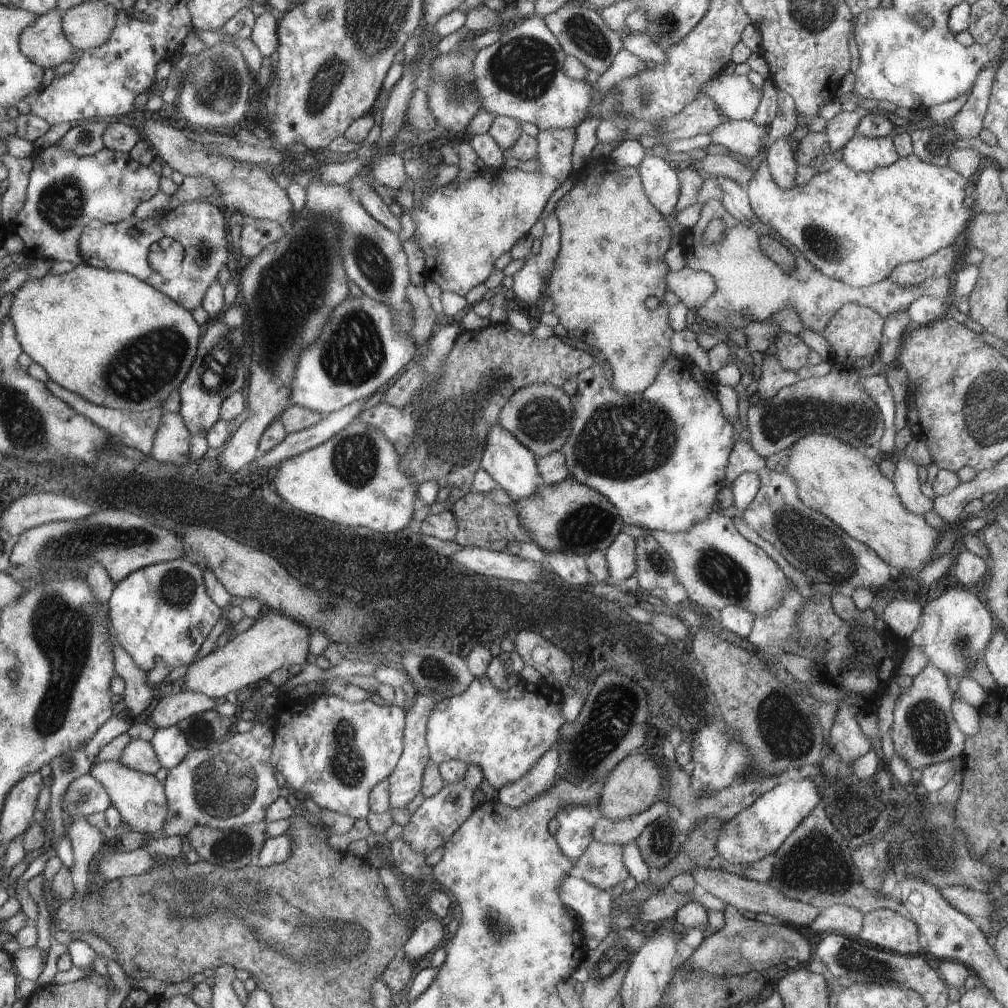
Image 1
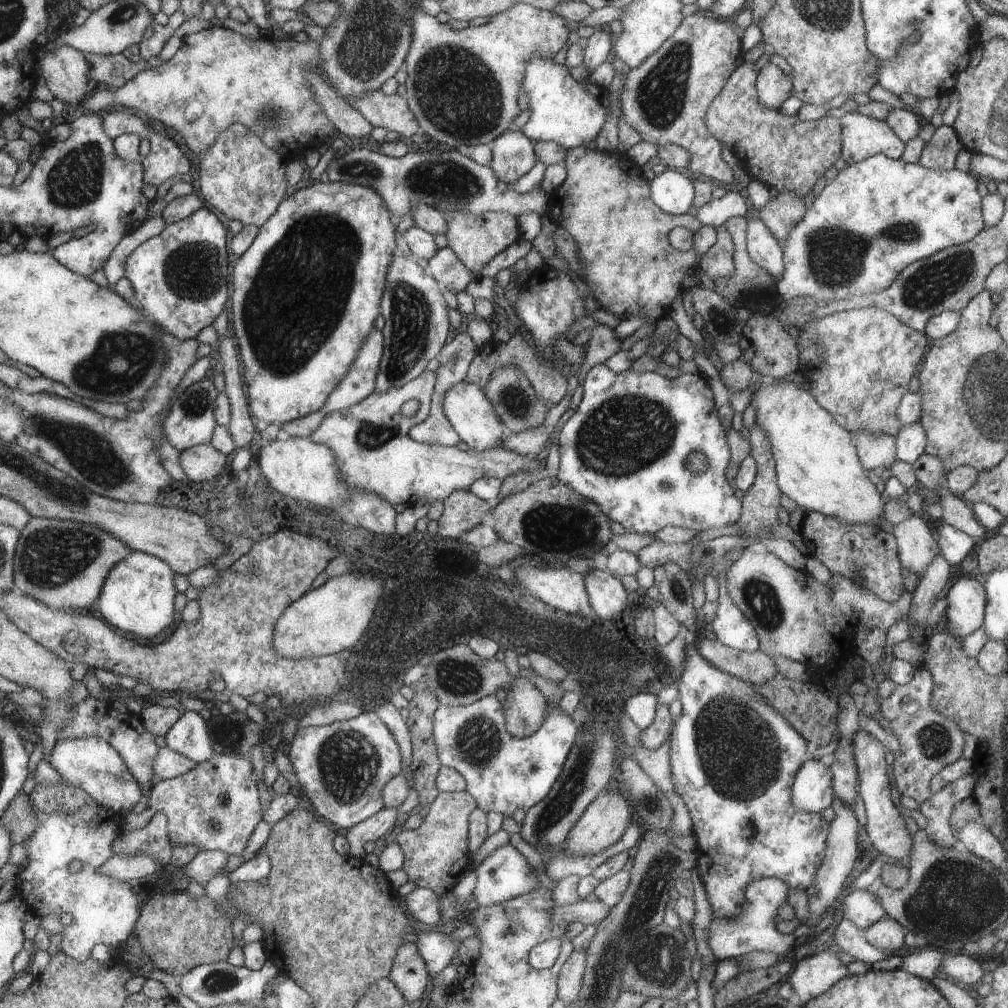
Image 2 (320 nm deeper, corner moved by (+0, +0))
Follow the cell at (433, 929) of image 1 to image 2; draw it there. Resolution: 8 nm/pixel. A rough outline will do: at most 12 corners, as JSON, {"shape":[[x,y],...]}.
{"shape":[[414,943],[401,944],[389,979],[407,1004],[430,985],[426,963]]}

